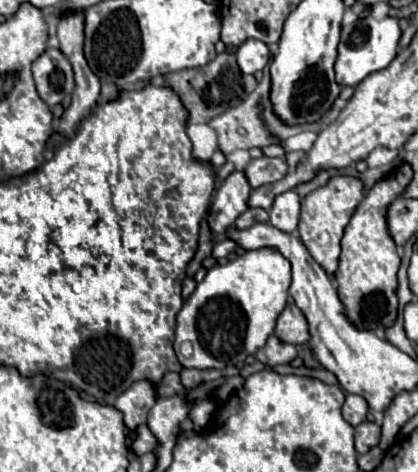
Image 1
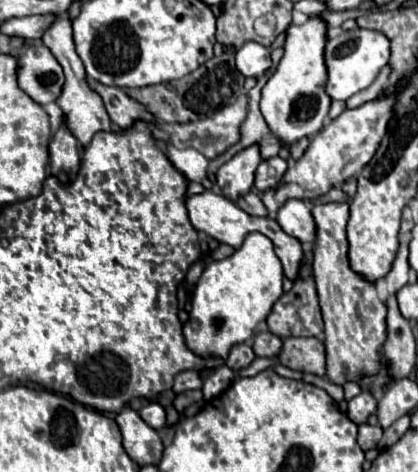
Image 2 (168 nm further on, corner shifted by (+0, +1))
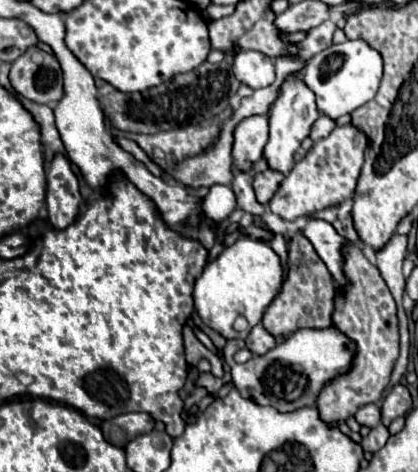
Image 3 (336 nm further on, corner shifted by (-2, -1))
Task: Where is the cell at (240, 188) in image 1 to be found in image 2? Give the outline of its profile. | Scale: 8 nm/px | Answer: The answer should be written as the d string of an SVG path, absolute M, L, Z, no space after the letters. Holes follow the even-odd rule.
M257 143L239 151L217 171L217 185L221 193L231 201L237 201L241 195L245 195L253 187L253 173L259 163L261 153Z

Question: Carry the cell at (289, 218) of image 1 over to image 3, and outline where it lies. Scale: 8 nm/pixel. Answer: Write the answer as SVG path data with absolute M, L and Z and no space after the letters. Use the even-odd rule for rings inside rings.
M305 217L299 233L311 241L311 245L315 247L319 257L327 263L333 279L339 285L345 285L345 275L341 271L341 247L345 243L345 239L333 229L333 225L327 221L321 221L321 219Z

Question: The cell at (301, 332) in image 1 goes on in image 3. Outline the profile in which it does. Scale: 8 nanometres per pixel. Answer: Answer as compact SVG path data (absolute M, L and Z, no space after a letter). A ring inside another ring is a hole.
M295 235L289 241L289 257L287 257L287 279L277 295L277 299L267 307L263 315L263 327L273 335L291 335L291 331L299 331L303 327L325 329L331 327L333 313L333 277L327 271L327 265L319 259L317 251L303 235Z

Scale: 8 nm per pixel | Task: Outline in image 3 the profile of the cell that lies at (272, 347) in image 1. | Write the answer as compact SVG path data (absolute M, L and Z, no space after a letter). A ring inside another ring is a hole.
M255 325L249 333L249 337L245 339L245 343L253 355L265 355L267 351L271 351L271 347L277 345L275 337L271 333L267 333L263 325Z

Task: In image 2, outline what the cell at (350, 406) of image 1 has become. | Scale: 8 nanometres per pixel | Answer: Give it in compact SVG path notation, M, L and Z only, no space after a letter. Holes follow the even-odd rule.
M361 391L357 397L353 397L349 401L349 411L347 411L347 417L355 423L355 425L361 425L367 421L369 415L373 415L377 409L377 401L375 397L369 393L369 391Z

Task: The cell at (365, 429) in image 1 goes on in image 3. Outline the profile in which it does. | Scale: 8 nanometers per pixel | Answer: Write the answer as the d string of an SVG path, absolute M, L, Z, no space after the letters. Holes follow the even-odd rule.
M379 423L379 427L373 427L371 433L367 437L363 437L361 447L363 447L363 451L375 453L387 443L387 439L389 439L389 431L387 431L387 427L383 423Z

